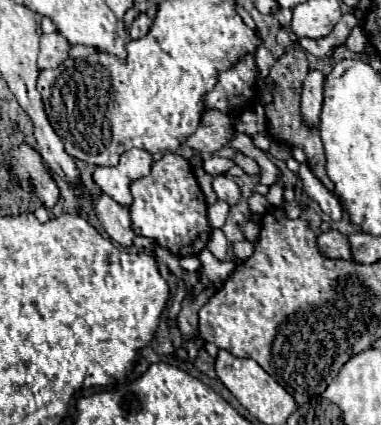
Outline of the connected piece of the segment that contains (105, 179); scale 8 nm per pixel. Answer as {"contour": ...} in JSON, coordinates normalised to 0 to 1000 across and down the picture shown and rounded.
{"contour":[[[341,351],[315,369],[304,393],[252,393],[247,431],[262,440],[268,454],[289,459],[315,482],[341,482],[341,431],[362,416],[394,407],[399,365],[367,351]]]}

